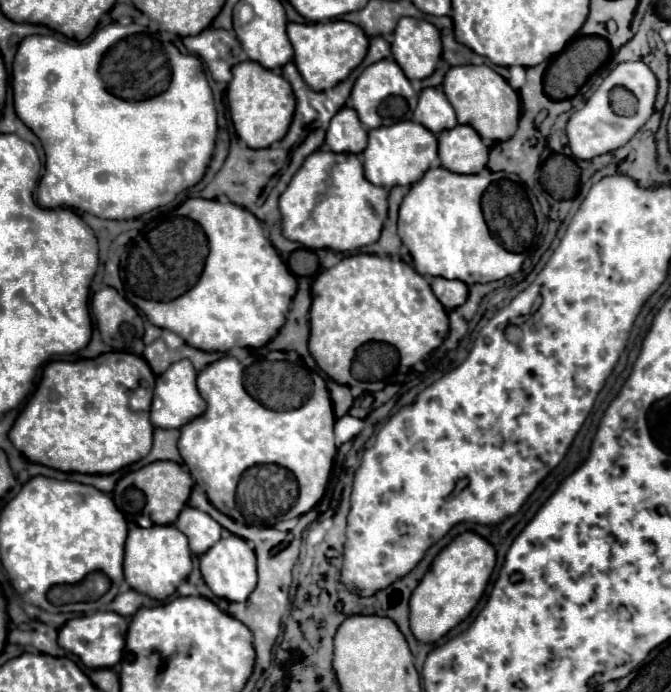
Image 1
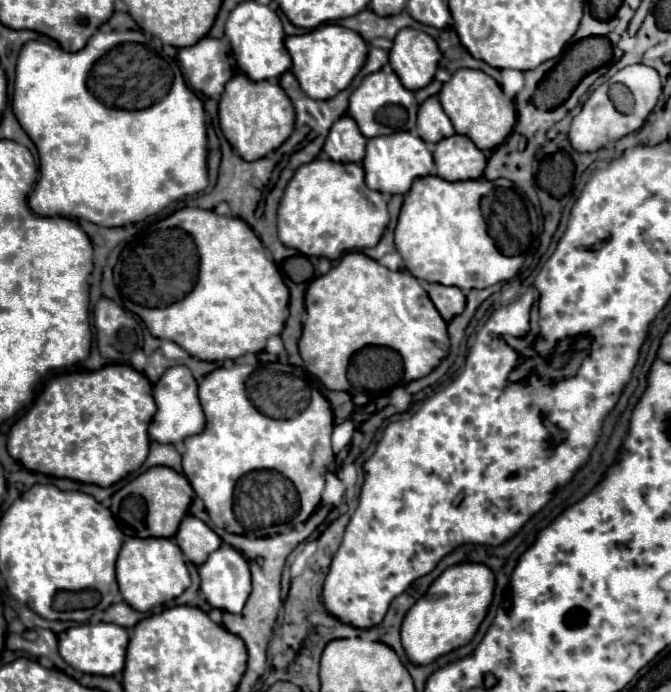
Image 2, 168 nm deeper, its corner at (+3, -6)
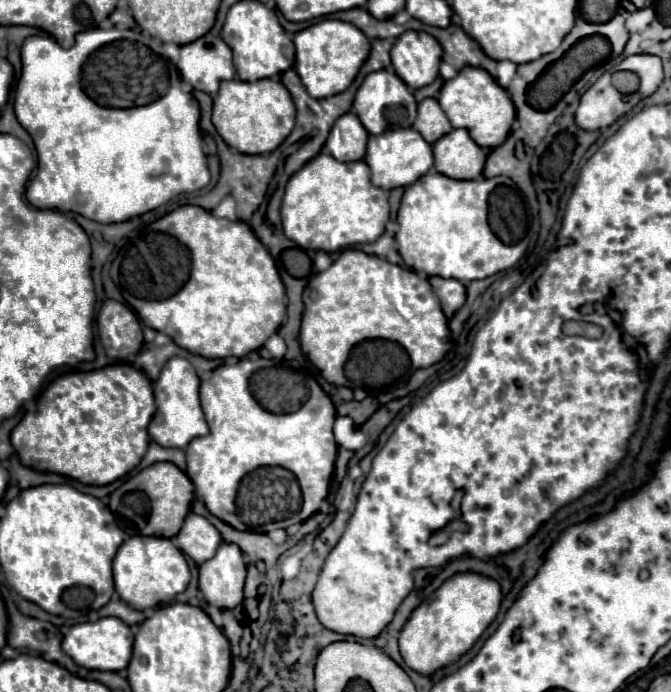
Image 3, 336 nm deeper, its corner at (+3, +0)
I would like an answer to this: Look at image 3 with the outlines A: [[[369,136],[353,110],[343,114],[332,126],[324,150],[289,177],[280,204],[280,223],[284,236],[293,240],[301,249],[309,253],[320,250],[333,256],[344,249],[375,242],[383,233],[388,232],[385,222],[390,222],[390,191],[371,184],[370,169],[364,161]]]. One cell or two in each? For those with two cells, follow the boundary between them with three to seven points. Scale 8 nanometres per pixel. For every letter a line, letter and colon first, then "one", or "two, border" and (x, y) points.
A: two, border (324, 150), (339, 161), (363, 160)

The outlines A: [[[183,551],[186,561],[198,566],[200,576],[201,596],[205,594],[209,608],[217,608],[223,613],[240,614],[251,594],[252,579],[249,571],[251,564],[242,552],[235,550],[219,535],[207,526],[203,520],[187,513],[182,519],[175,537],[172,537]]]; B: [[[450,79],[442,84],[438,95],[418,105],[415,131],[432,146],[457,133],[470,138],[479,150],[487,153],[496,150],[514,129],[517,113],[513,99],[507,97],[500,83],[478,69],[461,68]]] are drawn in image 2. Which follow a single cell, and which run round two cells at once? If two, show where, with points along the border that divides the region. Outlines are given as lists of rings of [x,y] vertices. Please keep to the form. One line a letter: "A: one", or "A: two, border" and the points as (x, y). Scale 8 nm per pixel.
A: two, border (222, 541), (209, 555), (198, 567)
B: two, border (438, 95), (439, 103), (456, 132)

